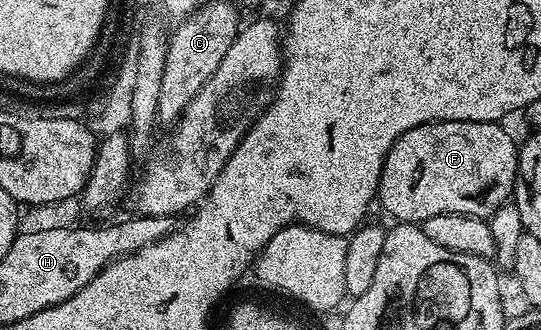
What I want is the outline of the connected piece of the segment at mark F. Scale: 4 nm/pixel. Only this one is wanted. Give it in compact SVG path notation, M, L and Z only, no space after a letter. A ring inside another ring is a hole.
M430 121L427 125L418 125L401 135L397 143L388 151L387 158L381 171L379 180L379 191L377 194L378 204L383 204L383 209L389 216L395 217L399 223L422 223L433 215L445 215L446 213L464 213L467 217L481 217L490 219L497 211L497 207L508 204L512 200L515 192L515 181L518 175L518 157L520 146L514 139L503 130L502 124L494 121Z

